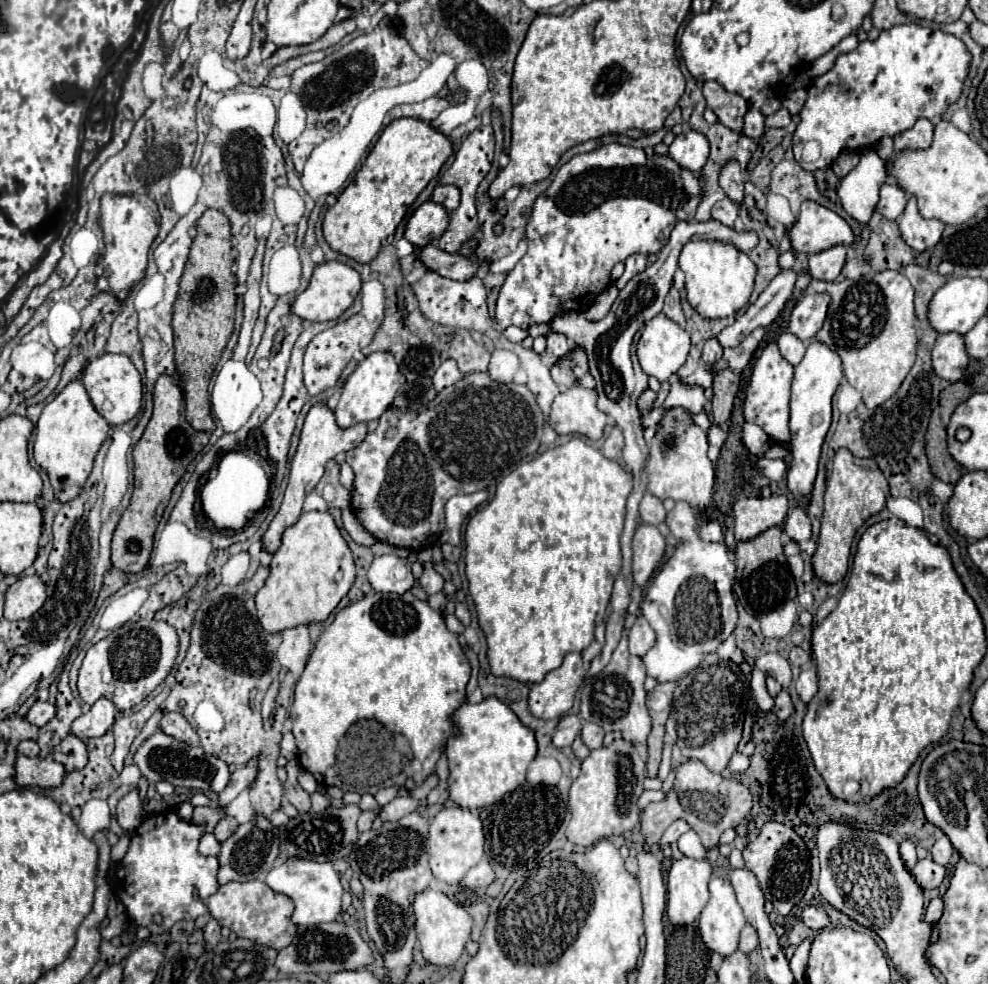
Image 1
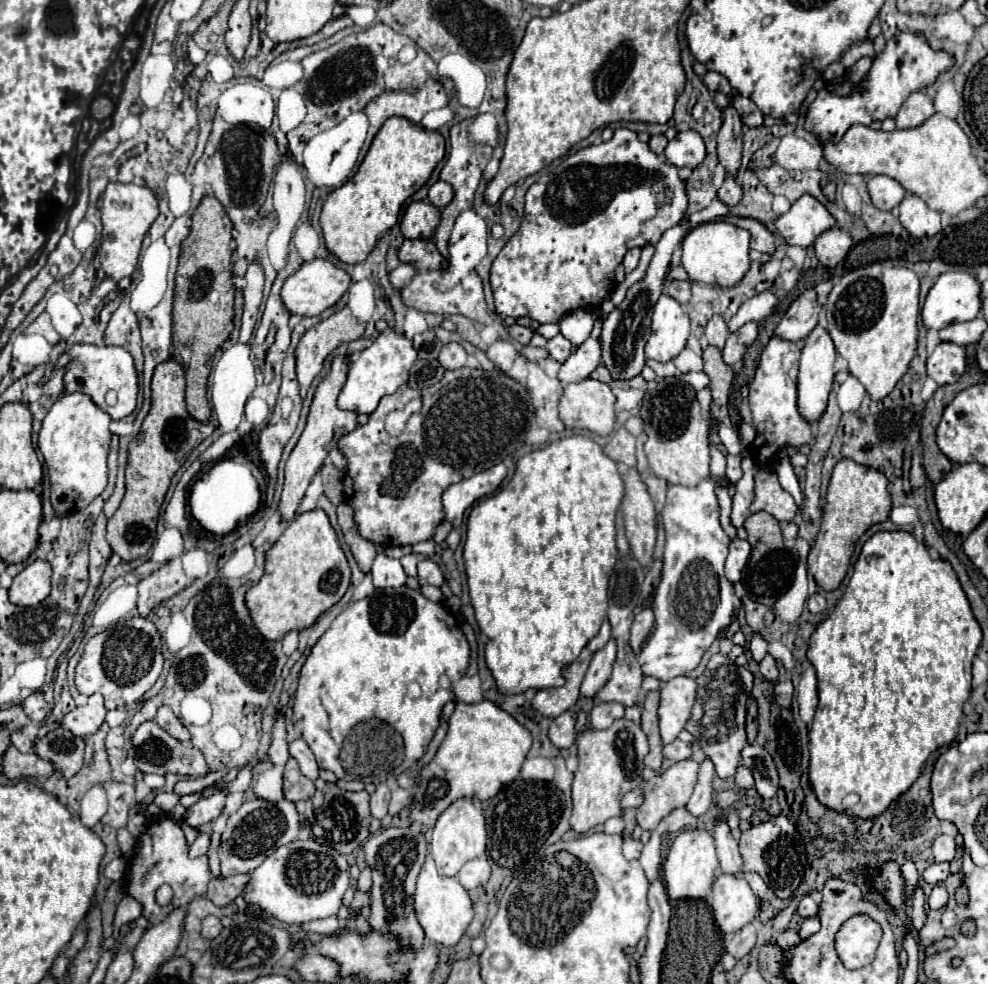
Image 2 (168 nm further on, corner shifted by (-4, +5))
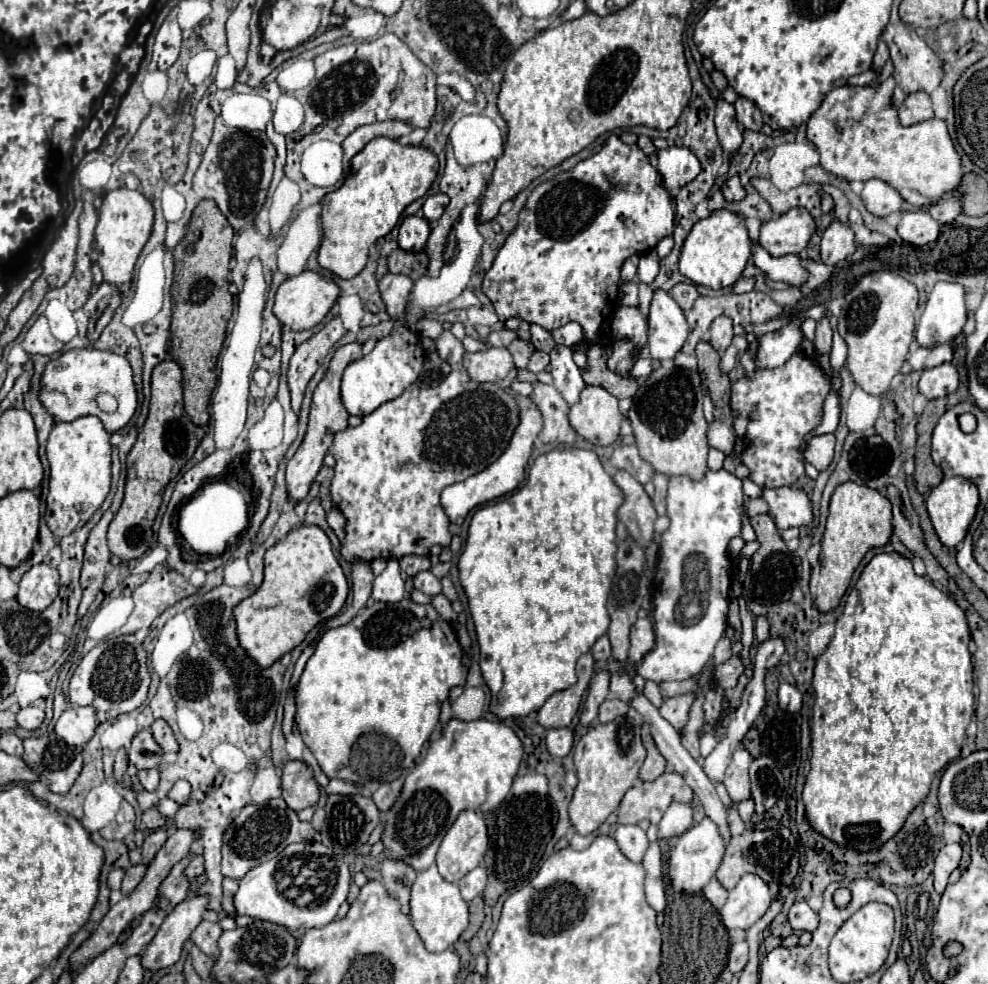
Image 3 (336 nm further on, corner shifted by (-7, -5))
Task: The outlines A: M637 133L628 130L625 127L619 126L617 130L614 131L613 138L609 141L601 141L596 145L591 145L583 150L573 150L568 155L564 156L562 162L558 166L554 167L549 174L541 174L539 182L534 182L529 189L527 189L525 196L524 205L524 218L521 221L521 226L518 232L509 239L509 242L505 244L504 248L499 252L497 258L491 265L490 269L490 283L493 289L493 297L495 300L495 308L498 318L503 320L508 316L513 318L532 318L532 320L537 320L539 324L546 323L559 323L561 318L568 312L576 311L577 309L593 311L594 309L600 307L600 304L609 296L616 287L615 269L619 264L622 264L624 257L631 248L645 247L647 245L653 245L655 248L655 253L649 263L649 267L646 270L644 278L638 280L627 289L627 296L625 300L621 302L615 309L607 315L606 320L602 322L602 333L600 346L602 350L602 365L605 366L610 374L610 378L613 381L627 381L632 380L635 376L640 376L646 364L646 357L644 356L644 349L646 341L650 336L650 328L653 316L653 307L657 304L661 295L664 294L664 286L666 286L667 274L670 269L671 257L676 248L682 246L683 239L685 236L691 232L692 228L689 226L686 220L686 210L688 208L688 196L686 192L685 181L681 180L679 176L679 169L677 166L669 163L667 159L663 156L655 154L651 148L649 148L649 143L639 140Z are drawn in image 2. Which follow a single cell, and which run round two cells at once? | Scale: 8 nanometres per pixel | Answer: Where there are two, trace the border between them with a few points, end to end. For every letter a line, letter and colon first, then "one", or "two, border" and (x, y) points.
A: two, border (685, 218), (669, 227), (654, 246)

